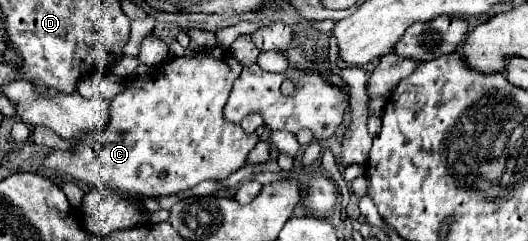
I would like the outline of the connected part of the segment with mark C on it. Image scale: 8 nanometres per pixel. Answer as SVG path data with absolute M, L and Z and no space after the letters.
M216 46L196 52L192 58L172 56L144 88L134 88L130 82L126 90L112 100L112 116L108 130L102 134L90 134L82 142L74 144L74 152L54 150L46 158L48 170L70 174L74 180L84 180L96 186L110 186L130 194L144 194L150 198L170 196L200 184L202 180L228 178L236 168L246 164L248 152L258 142L258 136L248 136L238 124L228 124L222 116L222 108L228 100L234 80L240 76L242 64L224 48Z

